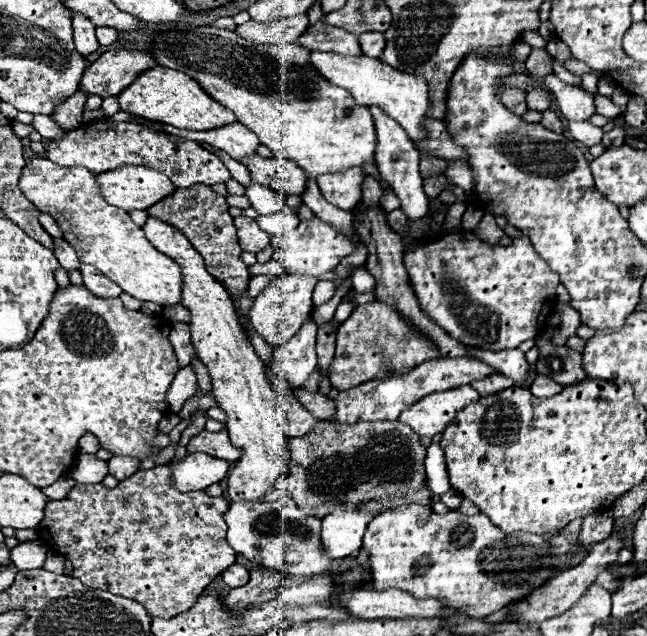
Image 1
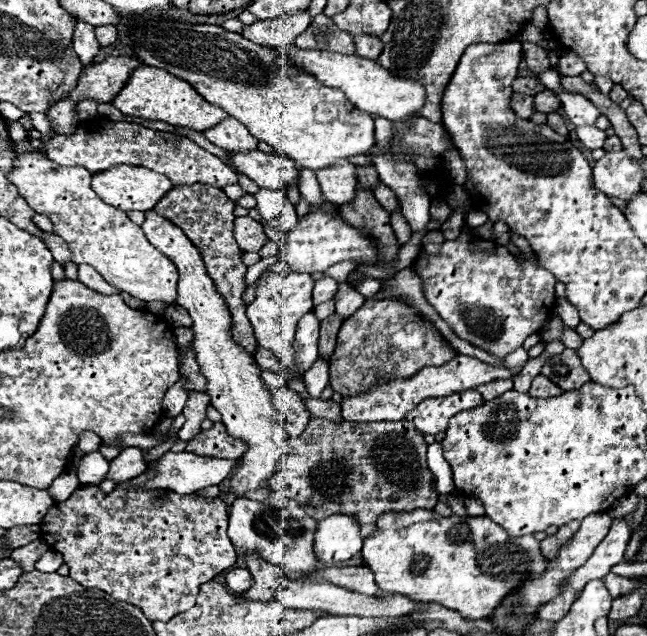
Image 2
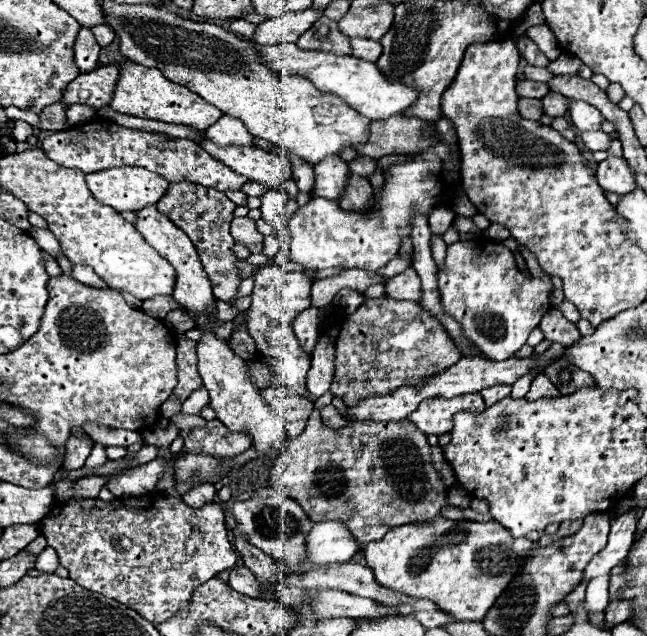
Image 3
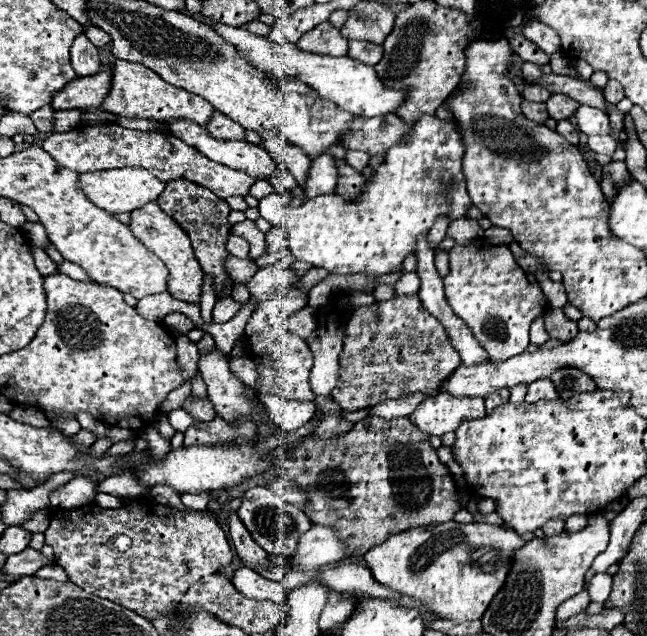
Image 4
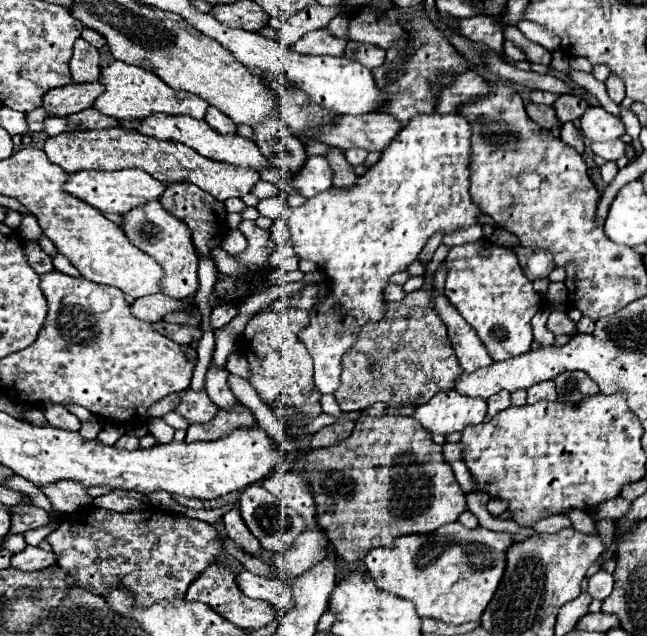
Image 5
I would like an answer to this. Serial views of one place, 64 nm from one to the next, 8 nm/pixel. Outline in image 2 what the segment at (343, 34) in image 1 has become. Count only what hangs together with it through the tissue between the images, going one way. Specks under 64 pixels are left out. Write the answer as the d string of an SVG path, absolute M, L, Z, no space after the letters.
M318 14L314 22L308 26L308 30L300 34L294 44L302 50L328 50L328 52L340 52L348 56L354 54L352 36L348 32L338 30L334 20L324 14Z

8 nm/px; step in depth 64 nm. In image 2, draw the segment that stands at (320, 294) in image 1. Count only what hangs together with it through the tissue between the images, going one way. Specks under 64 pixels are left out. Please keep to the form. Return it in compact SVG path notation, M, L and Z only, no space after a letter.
M324 278L314 284L314 304L322 304L334 298L338 290L338 282L334 278Z

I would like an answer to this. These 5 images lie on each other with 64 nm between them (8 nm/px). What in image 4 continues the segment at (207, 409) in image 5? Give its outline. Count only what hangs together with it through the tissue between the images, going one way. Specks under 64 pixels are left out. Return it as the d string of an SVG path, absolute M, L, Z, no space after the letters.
M188 396L188 400L182 406L196 422L210 422L216 416L216 410L208 398L198 400L194 396Z

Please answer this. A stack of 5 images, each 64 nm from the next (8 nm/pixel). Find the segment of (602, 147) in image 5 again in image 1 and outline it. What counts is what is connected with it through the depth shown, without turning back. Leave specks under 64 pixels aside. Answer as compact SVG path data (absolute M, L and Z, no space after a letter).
M568 122L568 128L572 132L572 136L582 142L584 146L596 146L602 142L602 128L590 124L590 122Z

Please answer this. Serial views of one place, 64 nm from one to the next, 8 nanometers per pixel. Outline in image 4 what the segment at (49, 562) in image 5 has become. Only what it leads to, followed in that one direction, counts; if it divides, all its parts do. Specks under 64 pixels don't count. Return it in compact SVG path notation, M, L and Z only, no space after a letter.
M26 548L20 554L8 556L2 572L8 574L8 576L14 576L14 578L18 578L18 576L34 576L44 566L46 566L46 558L42 556L42 552L34 550L34 548Z

